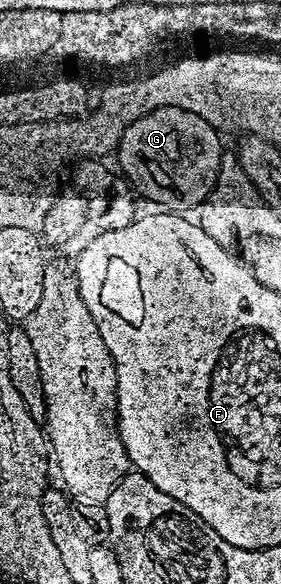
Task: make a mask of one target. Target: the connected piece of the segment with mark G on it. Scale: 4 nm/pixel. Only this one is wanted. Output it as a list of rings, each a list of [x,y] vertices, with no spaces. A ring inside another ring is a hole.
[[[161,106],[159,110],[147,111],[133,122],[127,123],[119,135],[119,169],[137,187],[140,185],[144,189],[146,197],[161,202],[164,205],[161,207],[180,208],[180,205],[188,206],[191,202],[199,204],[212,193],[216,171],[219,170],[222,161],[220,138],[216,134],[219,134],[217,127],[211,126],[209,122],[202,120],[197,114],[190,113],[189,110],[179,110],[176,106]]]

